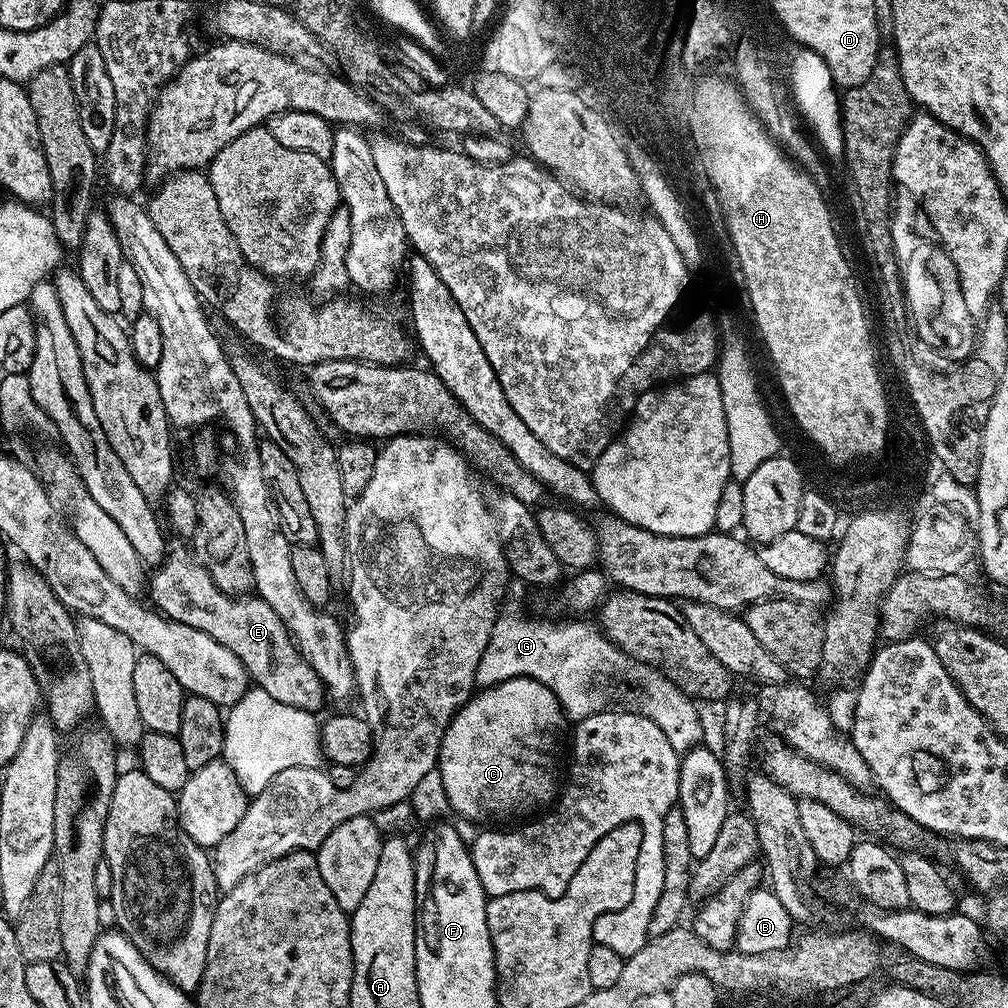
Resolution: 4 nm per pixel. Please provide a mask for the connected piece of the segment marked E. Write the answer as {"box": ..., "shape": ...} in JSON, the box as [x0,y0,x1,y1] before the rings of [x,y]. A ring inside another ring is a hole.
{"box":[146,552,326,713],"shape":[[[172,552],[151,573],[146,584],[147,591],[152,591],[151,603],[169,620],[196,627],[214,638],[214,642],[222,642],[222,646],[236,654],[242,666],[246,666],[255,687],[270,694],[270,698],[286,702],[286,706],[319,713],[319,708],[326,704],[324,683],[300,657],[282,618],[278,618],[278,614],[274,614],[274,610],[270,610],[270,606],[255,594],[228,596],[218,590],[199,560],[185,552]]]}

